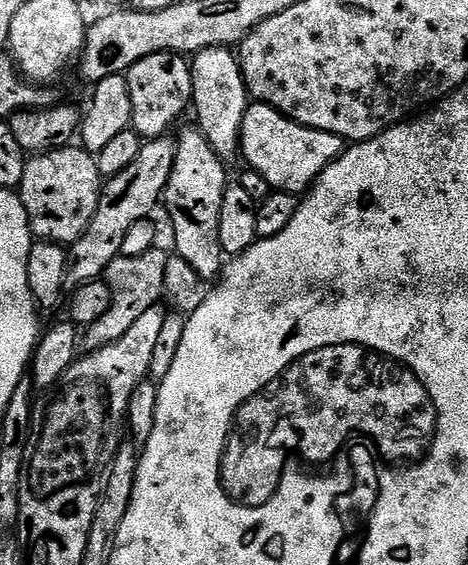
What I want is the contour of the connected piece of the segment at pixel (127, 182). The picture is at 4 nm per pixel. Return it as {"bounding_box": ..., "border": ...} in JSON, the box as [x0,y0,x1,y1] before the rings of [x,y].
{"bounding_box":[68,136,178,287],"border":[[[173,136],[152,137],[143,144],[140,155],[134,162],[124,169],[120,175],[109,178],[102,186],[102,194],[96,207],[96,215],[92,215],[92,223],[88,223],[88,231],[79,241],[75,241],[72,246],[72,257],[70,272],[68,274],[71,282],[75,281],[75,286],[81,287],[90,281],[97,281],[105,274],[106,269],[113,261],[120,256],[124,247],[124,239],[128,235],[128,230],[135,223],[140,223],[140,219],[150,217],[153,209],[160,205],[163,200],[168,179],[172,175],[172,167],[176,163],[176,151],[178,150],[177,140]]]}

